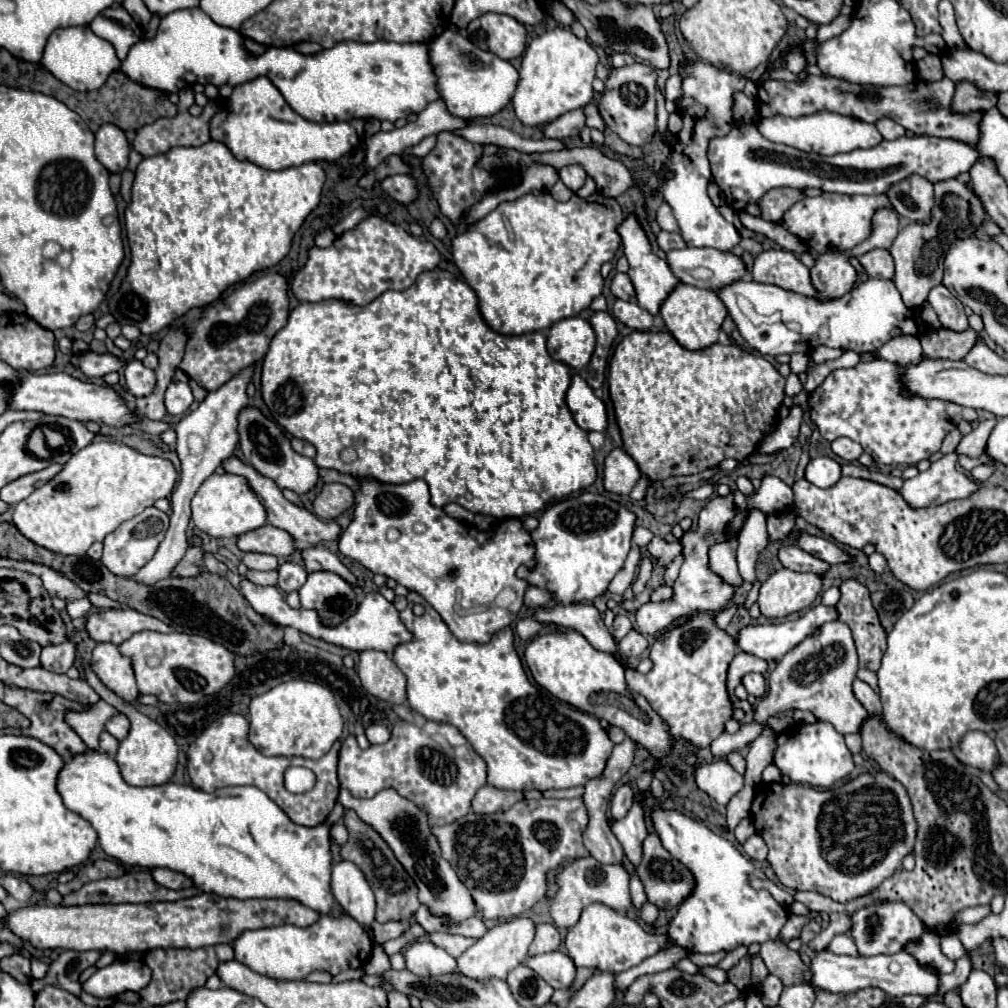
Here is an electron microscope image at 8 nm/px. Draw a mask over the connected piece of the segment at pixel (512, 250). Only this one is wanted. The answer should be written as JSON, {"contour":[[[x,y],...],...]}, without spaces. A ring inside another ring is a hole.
{"contour":[[[550,192],[526,194],[514,202],[500,202],[488,216],[452,238],[454,264],[476,292],[480,312],[492,330],[516,336],[548,330],[558,320],[586,310],[602,294],[604,278],[600,266],[610,262],[620,248],[616,226],[624,220],[624,212],[614,198],[601,193],[591,197],[598,198],[590,202],[574,194],[568,202],[558,202]]]}

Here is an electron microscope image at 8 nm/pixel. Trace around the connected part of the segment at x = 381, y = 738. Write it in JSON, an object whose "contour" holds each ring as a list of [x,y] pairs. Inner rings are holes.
{"contour":[[[372,724],[368,730],[366,730],[366,736],[370,740],[370,744],[384,744],[390,740],[390,730],[386,726],[380,726],[380,724]]]}

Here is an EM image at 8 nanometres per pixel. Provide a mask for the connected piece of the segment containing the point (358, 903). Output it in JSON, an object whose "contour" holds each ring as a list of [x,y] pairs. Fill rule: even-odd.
{"contour":[[[350,860],[334,864],[332,870],[332,894],[342,910],[364,926],[374,922],[374,892],[360,868]]]}

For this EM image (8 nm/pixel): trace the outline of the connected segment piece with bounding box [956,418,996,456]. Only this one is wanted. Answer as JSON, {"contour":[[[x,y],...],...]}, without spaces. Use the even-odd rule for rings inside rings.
{"contour":[[[996,418],[978,422],[974,426],[974,430],[962,438],[962,442],[958,444],[956,452],[958,454],[968,454],[968,456],[980,456],[980,454],[984,454],[986,444],[988,444],[988,436],[990,436],[994,426],[996,426]]]}

